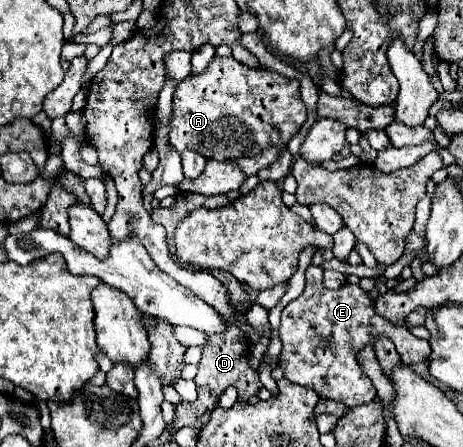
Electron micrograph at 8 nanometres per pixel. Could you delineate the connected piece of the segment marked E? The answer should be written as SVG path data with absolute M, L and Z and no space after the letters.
M309 266L305 276L307 286L303 294L289 302L281 314L279 338L283 342L283 352L279 356L279 366L287 380L315 390L321 398L343 402L345 406L355 408L375 398L375 388L357 362L357 352L367 342L373 342L377 334L385 334L395 342L401 362L407 366L425 362L431 354L427 340L415 338L405 326L393 326L389 320L383 320L383 316L373 310L371 298L357 284L345 284L337 290L327 290L323 286L321 266Z

